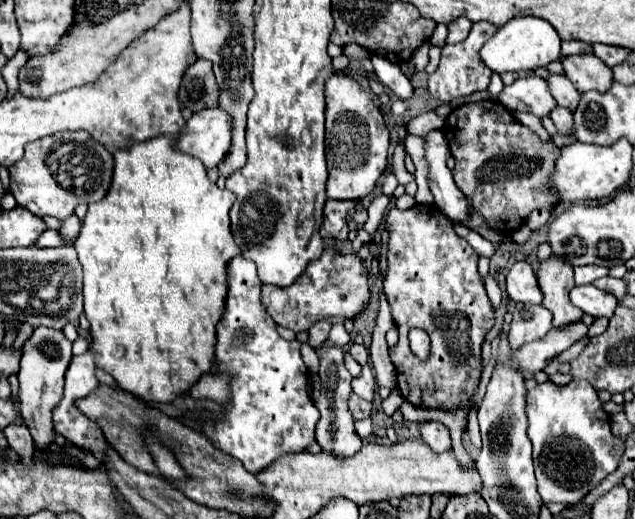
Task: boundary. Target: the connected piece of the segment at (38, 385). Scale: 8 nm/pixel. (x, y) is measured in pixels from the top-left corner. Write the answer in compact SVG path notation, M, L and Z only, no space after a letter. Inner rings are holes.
M38 327L34 329L32 337L24 345L24 353L20 359L20 415L24 415L26 427L32 433L36 449L46 449L54 441L54 425L52 425L52 411L60 403L64 393L64 373L72 359L72 343L64 337L62 331Z

